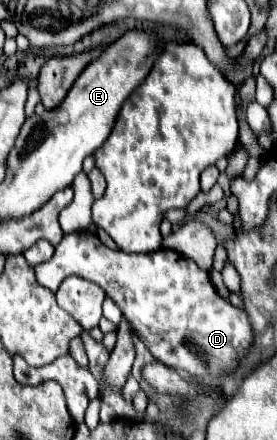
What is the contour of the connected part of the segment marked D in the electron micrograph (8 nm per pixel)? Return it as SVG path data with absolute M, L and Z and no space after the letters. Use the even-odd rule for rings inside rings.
M71 232L57 244L51 260L35 266L35 276L41 286L55 292L59 284L73 274L103 288L147 344L153 358L187 376L205 380L217 378L233 370L251 344L247 314L217 294L209 272L175 250L163 248L153 254L115 252L93 232Z

